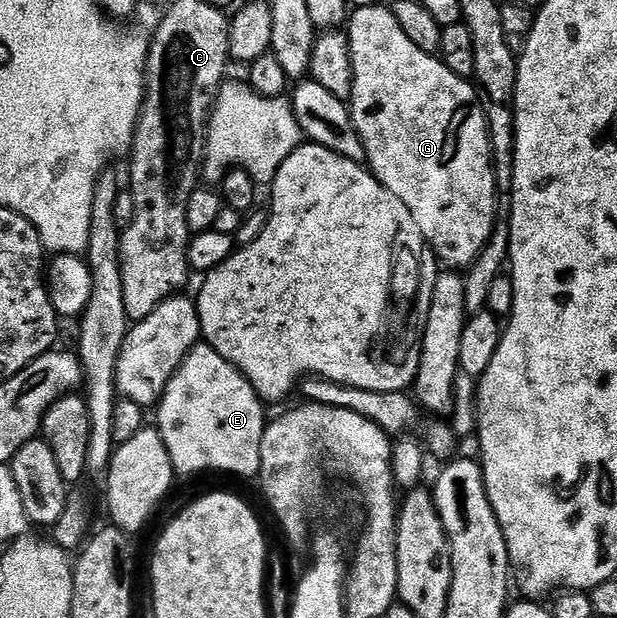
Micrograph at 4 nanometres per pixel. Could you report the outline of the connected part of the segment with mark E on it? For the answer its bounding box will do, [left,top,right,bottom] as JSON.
[156,343,268,477]

